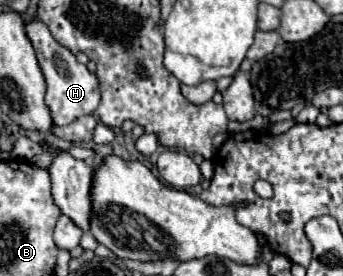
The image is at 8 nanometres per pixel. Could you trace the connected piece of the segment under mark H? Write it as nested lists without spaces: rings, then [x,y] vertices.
[[[33,20],[25,26],[27,30],[27,36],[35,48],[35,54],[37,54],[37,62],[39,62],[39,68],[45,76],[45,82],[47,82],[47,92],[45,92],[45,104],[49,106],[51,114],[53,114],[53,122],[57,126],[65,126],[65,124],[71,124],[75,118],[79,116],[85,116],[85,114],[93,114],[95,108],[99,106],[99,80],[93,72],[89,72],[89,68],[85,64],[79,64],[75,60],[75,56],[71,54],[71,50],[67,50],[65,46],[57,44],[49,32],[49,28],[39,22],[39,20]]]

